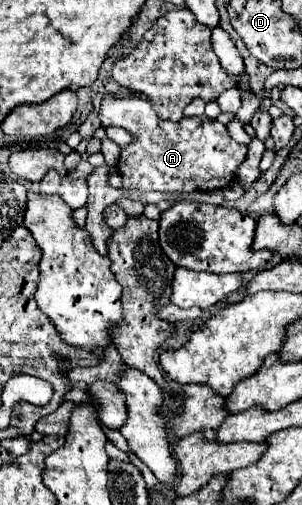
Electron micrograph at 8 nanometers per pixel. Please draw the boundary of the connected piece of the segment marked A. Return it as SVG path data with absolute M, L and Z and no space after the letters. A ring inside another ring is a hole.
M105 97L103 105L99 109L99 119L103 125L115 125L123 127L131 133L131 143L121 149L119 157L119 173L123 179L123 189L127 191L213 191L213 189L223 189L233 181L235 169L245 161L247 157L247 147L239 145L233 141L227 133L227 127L203 117L191 117L191 119L181 119L179 123L173 121L163 121L157 117L153 111L151 103L141 97Z

